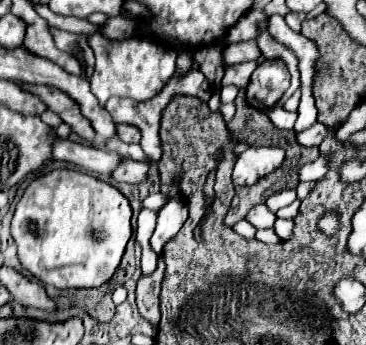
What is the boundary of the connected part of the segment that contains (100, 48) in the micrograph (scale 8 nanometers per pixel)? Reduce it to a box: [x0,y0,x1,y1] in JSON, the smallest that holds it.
[89,33,177,107]

